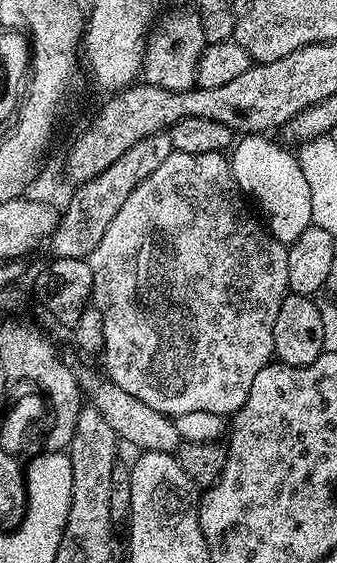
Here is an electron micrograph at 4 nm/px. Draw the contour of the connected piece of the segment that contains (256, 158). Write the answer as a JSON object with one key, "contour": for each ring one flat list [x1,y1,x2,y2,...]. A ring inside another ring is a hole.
{"contour":[[244,135,237,140,240,142,236,150,234,145,230,153,232,177,241,194,247,195,250,201,252,196,251,204,260,208,259,216,268,232,287,247,312,224,312,208,306,191,284,193,284,151,268,139,264,135]]}

